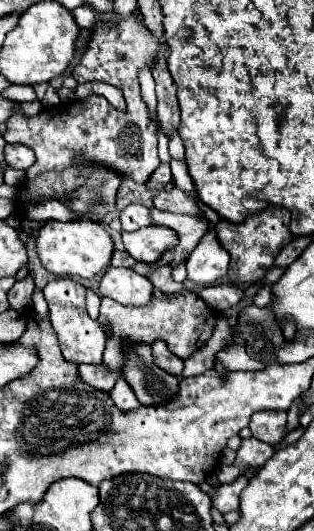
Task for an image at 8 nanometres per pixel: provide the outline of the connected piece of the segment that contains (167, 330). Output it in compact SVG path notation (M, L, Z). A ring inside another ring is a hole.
M185 294L185 296L165 296L165 298L153 298L149 306L123 306L115 300L101 298L101 314L99 324L109 324L113 330L113 340L107 340L103 364L109 364L109 368L121 368L123 366L123 354L121 354L121 342L145 342L151 344L153 340L165 340L173 354L187 360L197 348L201 348L207 338L211 336L211 330L215 326L217 314L211 312L211 308L197 296L197 294Z

